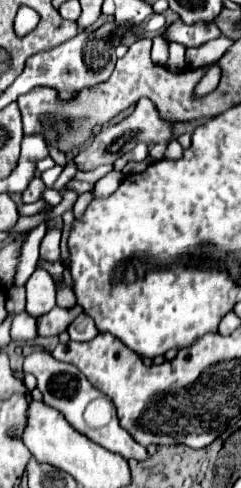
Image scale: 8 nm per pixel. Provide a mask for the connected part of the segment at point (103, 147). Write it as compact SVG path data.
M141 98L133 110L131 116L127 116L125 120L121 120L119 124L115 126L109 126L109 128L103 128L91 146L87 146L85 150L81 150L77 156L75 156L75 164L79 166L79 170L93 170L101 164L113 164L117 158L121 158L123 154L127 154L129 150L133 150L139 142L143 144L149 144L149 148L153 150L153 156L159 160L163 158L163 152L169 144L173 136L173 122L163 118L159 108L149 100L149 98Z

